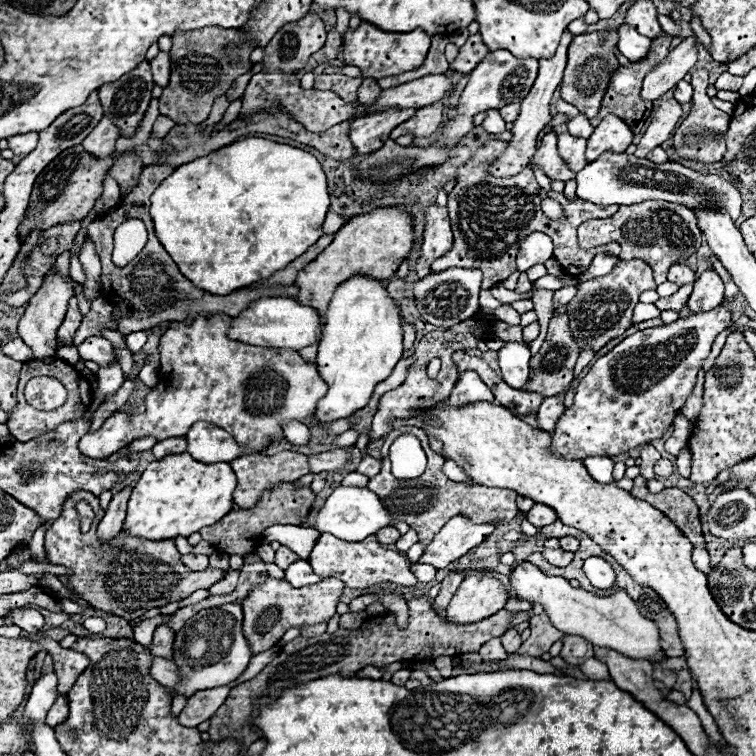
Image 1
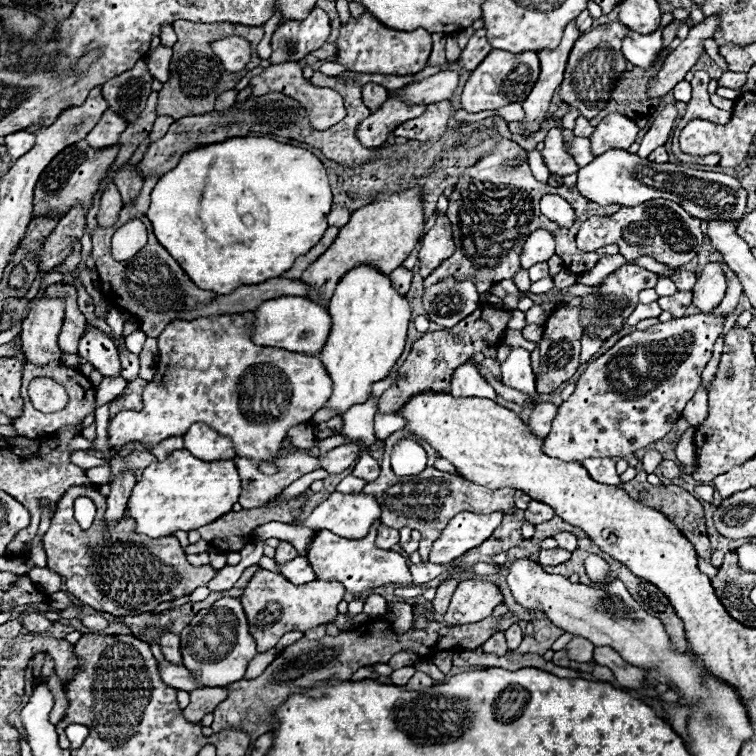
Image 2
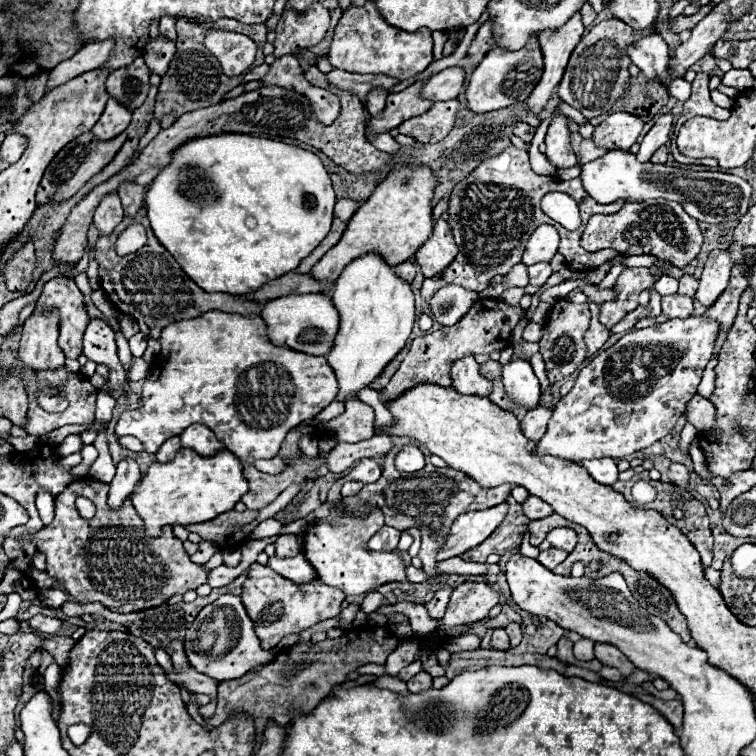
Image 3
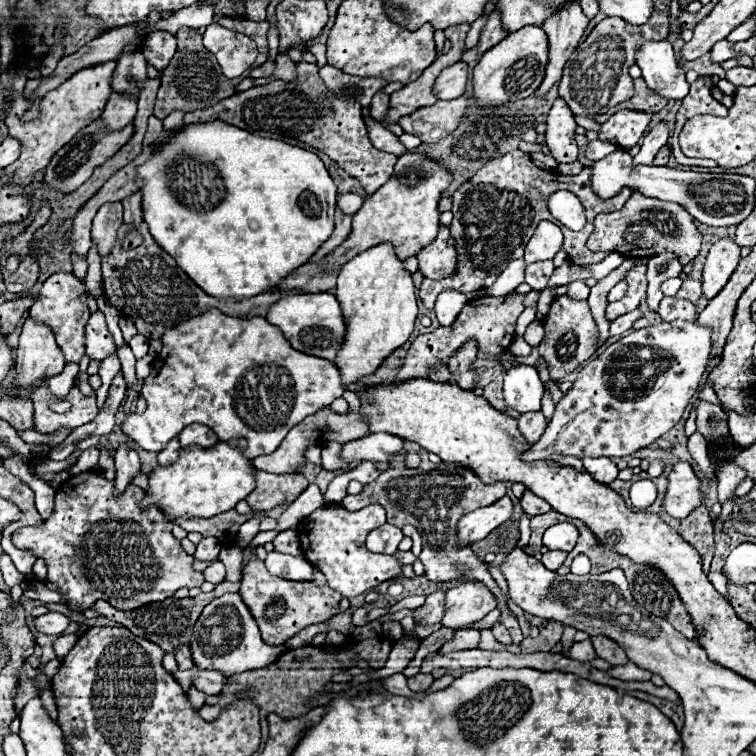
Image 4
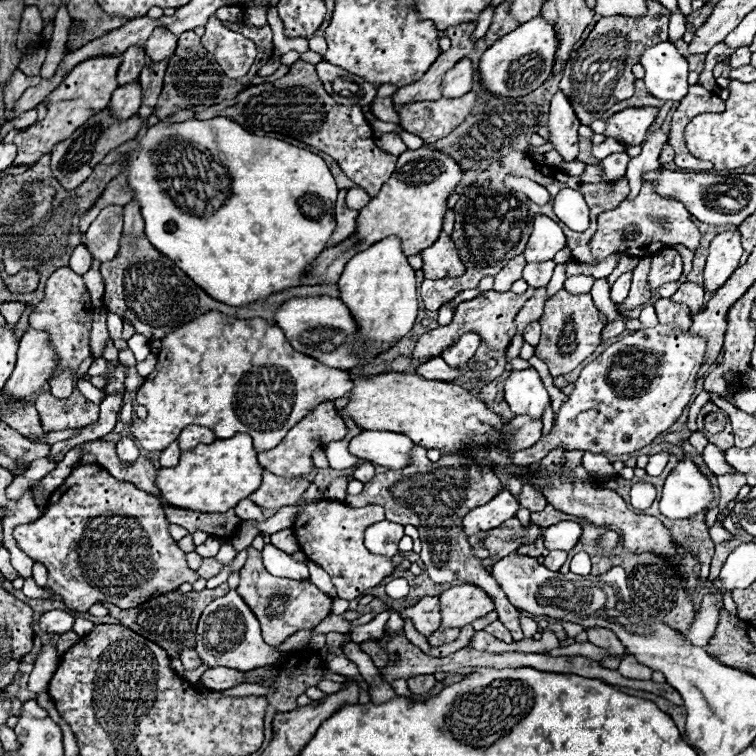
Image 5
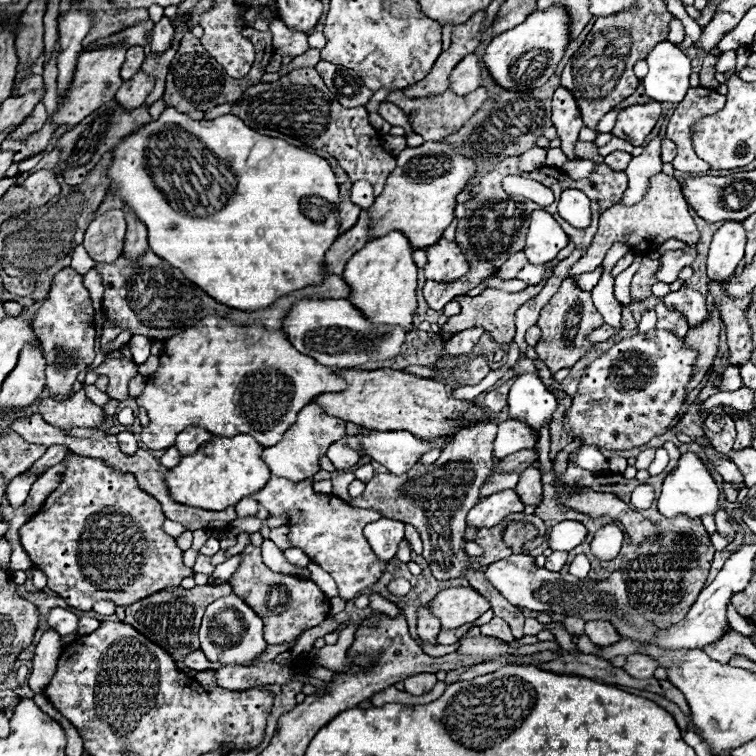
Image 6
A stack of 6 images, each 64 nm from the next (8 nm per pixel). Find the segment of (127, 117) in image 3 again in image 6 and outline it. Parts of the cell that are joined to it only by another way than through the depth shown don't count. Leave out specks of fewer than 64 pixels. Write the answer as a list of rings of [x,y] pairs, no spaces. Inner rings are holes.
[[[138,70],[130,80],[126,80],[122,84],[122,88],[116,92],[116,102],[126,106],[126,110],[130,110],[130,106],[138,106],[146,100],[146,96],[154,90],[154,76]]]

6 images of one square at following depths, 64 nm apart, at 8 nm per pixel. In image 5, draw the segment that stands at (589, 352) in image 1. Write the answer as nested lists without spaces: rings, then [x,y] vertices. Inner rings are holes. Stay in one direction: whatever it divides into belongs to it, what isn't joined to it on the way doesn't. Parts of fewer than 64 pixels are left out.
[[[622,254],[622,256],[620,256],[620,260],[618,260],[618,264],[616,264],[616,268],[614,268],[614,272],[608,276],[608,282],[610,282],[610,284],[612,284],[612,282],[616,282],[616,278],[618,278],[618,276],[622,276],[624,272],[628,272],[628,270],[636,268],[636,264],[638,264],[638,260],[636,260],[636,258],[630,258],[630,256]]]

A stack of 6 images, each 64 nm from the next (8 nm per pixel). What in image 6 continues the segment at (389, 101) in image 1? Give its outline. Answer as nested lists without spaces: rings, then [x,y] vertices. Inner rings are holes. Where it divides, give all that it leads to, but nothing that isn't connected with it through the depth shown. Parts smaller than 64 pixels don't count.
[[[470,54],[458,62],[458,66],[450,74],[450,88],[456,94],[470,94],[482,86],[482,70],[478,64],[478,56]]]

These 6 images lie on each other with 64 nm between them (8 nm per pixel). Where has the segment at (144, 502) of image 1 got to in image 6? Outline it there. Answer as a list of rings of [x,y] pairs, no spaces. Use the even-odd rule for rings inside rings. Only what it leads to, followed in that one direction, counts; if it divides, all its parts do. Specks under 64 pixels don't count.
[[[238,434],[234,438],[214,436],[210,442],[202,444],[196,454],[184,456],[176,468],[168,470],[166,482],[172,498],[204,510],[226,510],[228,506],[236,506],[242,498],[258,494],[270,478],[270,468],[260,458],[262,450],[264,448],[250,434]]]

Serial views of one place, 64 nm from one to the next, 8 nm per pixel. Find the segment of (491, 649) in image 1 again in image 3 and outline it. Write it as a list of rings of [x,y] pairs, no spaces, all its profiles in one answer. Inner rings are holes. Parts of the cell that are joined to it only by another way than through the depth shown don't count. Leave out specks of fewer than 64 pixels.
[[[496,628],[494,634],[492,634],[492,646],[496,650],[508,650],[510,648],[510,640],[508,640],[508,634],[504,628]]]

